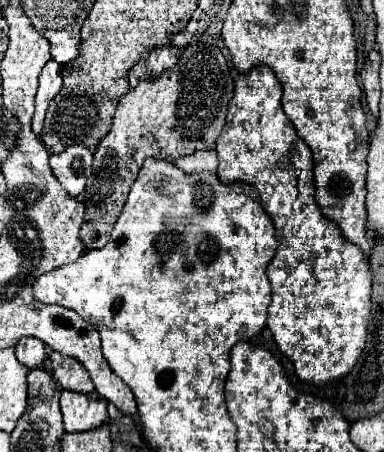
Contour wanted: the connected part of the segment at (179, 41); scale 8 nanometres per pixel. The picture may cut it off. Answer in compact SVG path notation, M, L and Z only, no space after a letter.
M191 19L181 31L177 31L177 33L171 35L171 45L175 45L175 47L185 47L185 45L189 45L191 37L195 35L195 31L197 31L197 21Z

